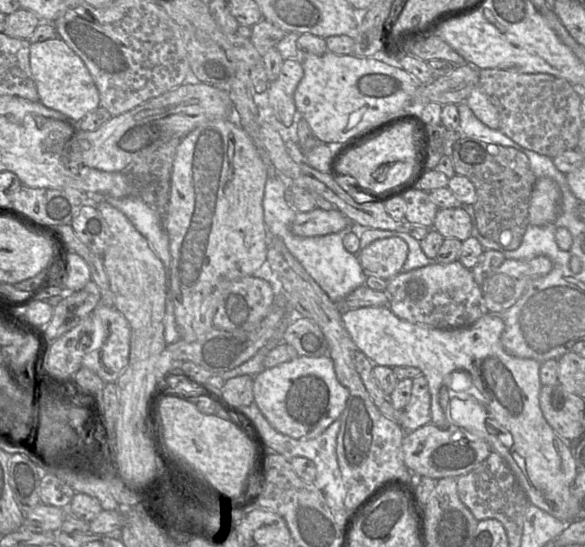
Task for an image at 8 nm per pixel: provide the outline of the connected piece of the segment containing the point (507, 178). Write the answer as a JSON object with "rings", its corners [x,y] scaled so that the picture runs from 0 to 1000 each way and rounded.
{"rings":[[[790,250],[778,260],[771,289],[778,316],[798,324],[814,346],[815,366],[809,380],[819,426],[863,457],[882,457],[904,411],[904,369],[918,327],[903,287],[875,269],[832,261],[814,250]]]}

